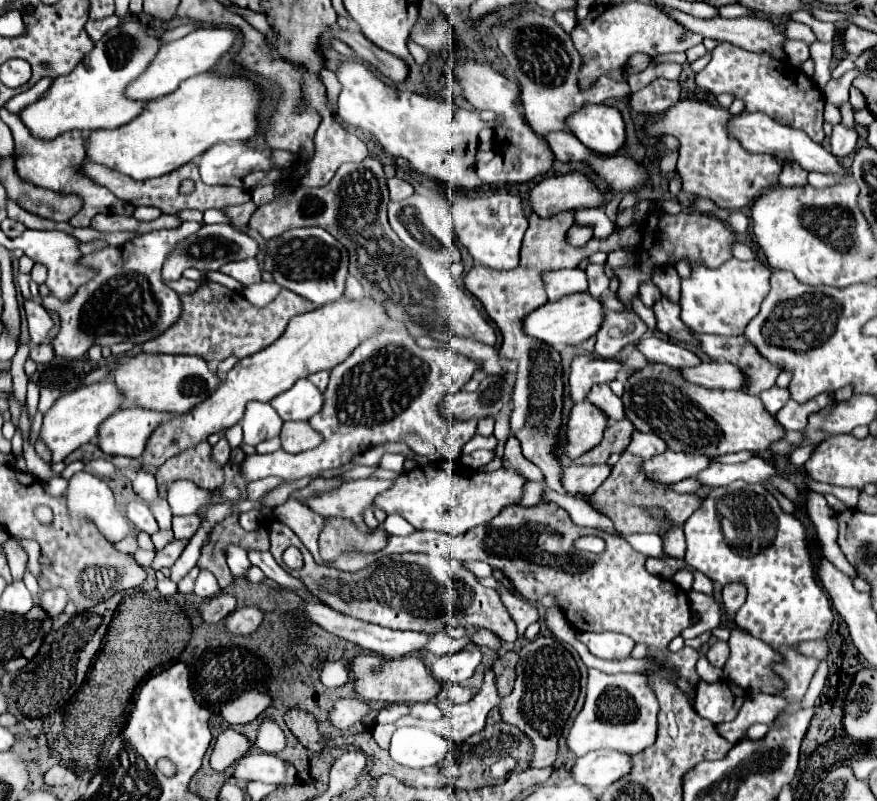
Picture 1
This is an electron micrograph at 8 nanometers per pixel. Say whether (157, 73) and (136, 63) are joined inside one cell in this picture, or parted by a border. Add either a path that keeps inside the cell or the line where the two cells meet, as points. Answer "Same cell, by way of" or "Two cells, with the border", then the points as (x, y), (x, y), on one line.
Two cells, with the border (127, 89), (147, 70), (147, 67), (151, 66), (153, 59), (159, 54), (159, 49), (163, 46)

